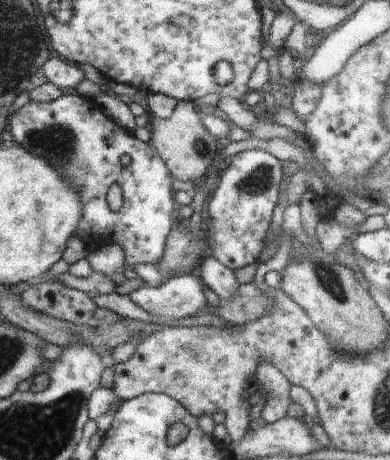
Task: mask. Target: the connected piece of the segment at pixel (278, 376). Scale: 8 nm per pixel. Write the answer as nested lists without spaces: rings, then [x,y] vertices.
[[[260,360],[255,377],[256,385],[260,387],[259,392],[264,392],[266,398],[260,422],[270,424],[286,417],[291,402],[289,394],[291,382],[288,382],[288,378],[266,360]]]

